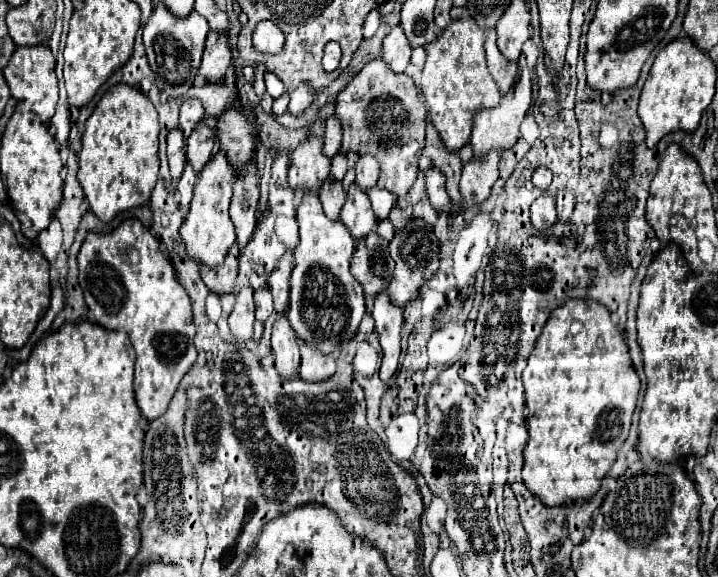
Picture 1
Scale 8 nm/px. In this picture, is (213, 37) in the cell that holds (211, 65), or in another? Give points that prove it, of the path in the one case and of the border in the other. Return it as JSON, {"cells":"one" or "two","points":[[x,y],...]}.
{"cells":"one","points":[[213,49]]}

